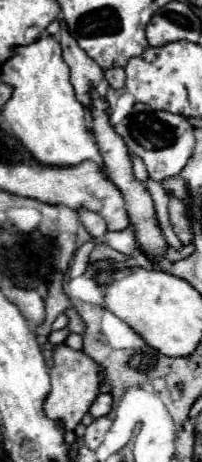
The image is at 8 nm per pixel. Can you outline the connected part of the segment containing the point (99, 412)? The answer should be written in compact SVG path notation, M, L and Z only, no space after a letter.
M98 394L94 404L90 406L88 414L92 418L100 418L100 416L106 416L110 412L110 408L112 408L112 396L110 394Z

